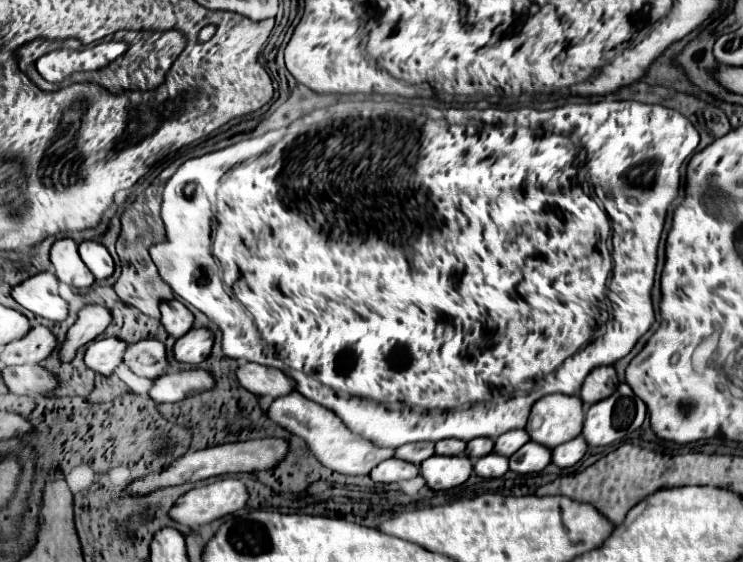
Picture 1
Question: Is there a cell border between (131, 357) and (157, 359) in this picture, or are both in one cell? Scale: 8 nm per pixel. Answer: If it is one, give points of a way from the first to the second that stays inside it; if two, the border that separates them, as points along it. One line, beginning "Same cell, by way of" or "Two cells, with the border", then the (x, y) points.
Same cell, by way of (147, 345), (157, 356)

